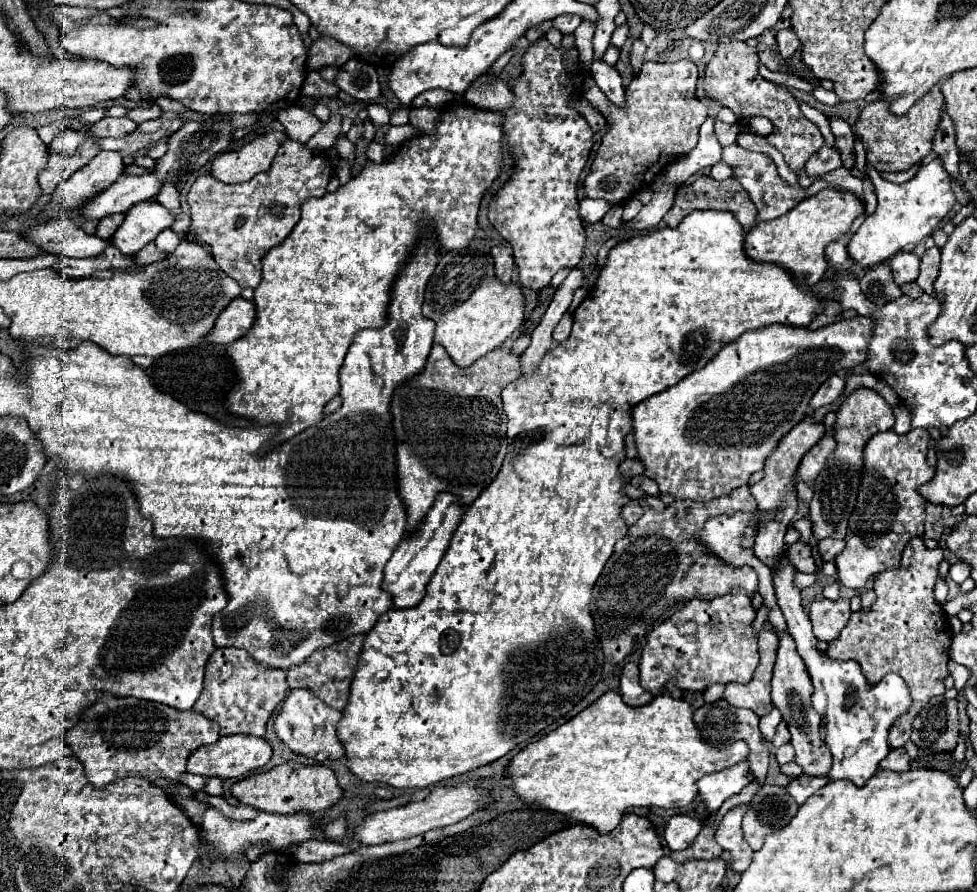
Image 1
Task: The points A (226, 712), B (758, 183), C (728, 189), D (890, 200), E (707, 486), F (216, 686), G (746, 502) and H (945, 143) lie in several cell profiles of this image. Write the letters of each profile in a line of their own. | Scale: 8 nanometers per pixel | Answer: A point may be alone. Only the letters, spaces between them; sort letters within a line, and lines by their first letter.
A F
B
C
D
E
G
H

